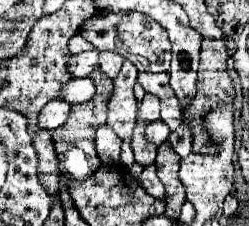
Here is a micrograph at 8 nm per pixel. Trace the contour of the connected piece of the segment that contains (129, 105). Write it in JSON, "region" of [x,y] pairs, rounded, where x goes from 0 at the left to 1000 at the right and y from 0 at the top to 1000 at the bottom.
{"region":[[[518,265],[494,274],[494,301],[470,336],[470,354],[454,354],[462,398],[454,398],[454,434],[438,451],[438,513],[430,513],[430,558],[494,619],[494,628],[526,628],[534,611],[534,575],[542,575],[542,513],[550,513],[550,442],[534,425],[534,372],[550,345],[550,301],[534,283],[518,283]]]}

